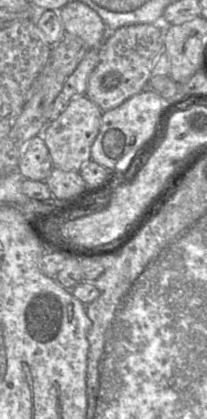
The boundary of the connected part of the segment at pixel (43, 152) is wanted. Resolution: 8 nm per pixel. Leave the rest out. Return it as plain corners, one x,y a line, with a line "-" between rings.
42,135
31,138
22,151
17,171
24,179
45,181
52,169
49,150

